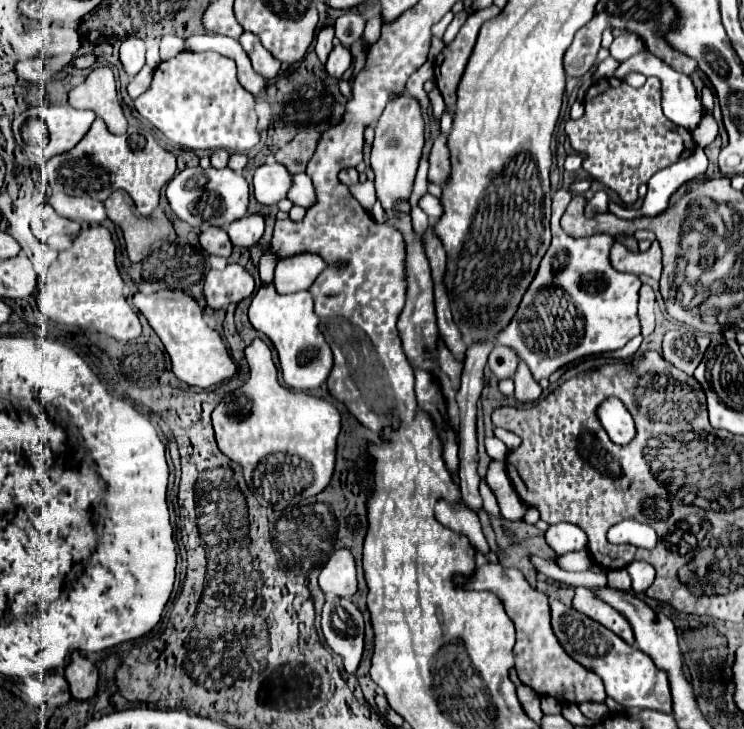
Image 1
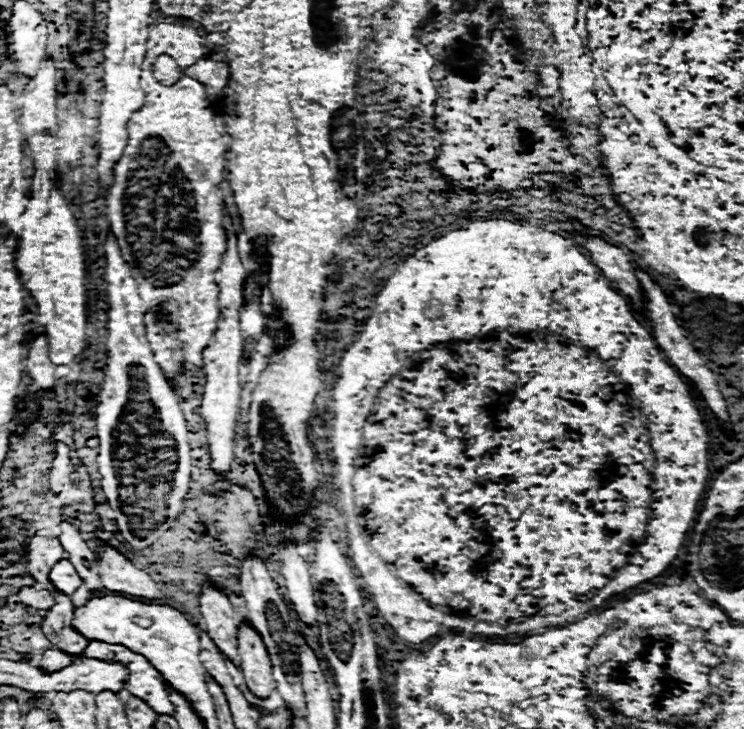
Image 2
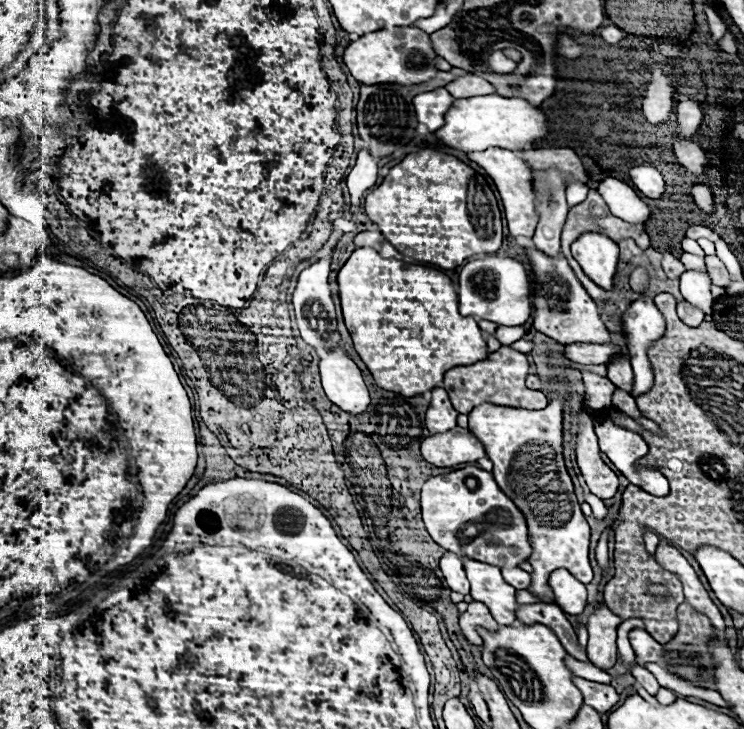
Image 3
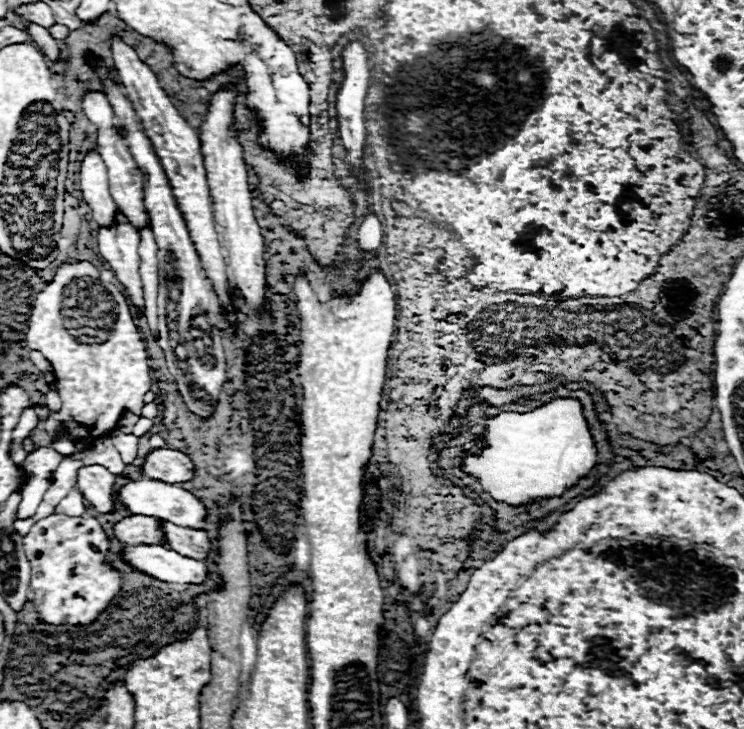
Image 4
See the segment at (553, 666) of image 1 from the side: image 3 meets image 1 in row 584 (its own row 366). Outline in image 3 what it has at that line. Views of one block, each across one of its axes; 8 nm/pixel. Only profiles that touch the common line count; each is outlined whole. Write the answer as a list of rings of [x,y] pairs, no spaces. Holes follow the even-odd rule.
[[[502,346],[494,354],[490,354],[488,360],[476,362],[472,366],[456,366],[446,372],[444,376],[444,388],[448,390],[448,396],[452,400],[452,406],[460,414],[472,412],[472,408],[480,404],[496,404],[496,406],[512,406],[512,408],[530,408],[530,410],[542,410],[548,404],[548,398],[542,392],[526,388],[526,376],[528,376],[528,354],[522,354],[518,350],[512,350],[510,346]]]

